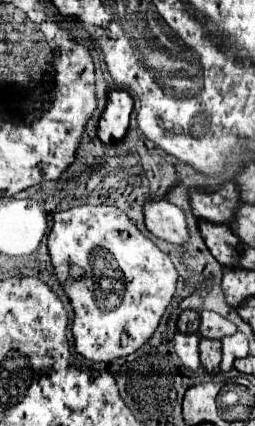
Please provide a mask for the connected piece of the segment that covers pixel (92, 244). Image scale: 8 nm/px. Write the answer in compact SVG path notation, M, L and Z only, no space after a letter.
M79 205L53 215L49 255L75 311L75 351L85 359L115 361L135 353L155 333L177 283L177 269L159 241L146 227L139 231L117 207Z

